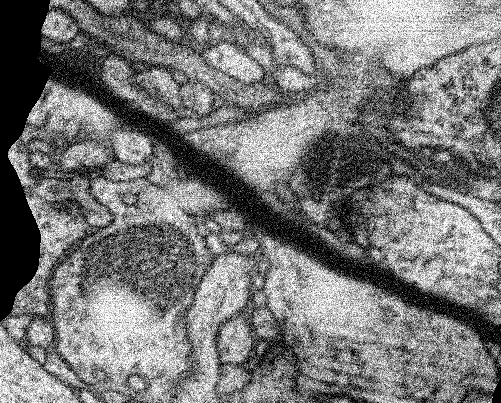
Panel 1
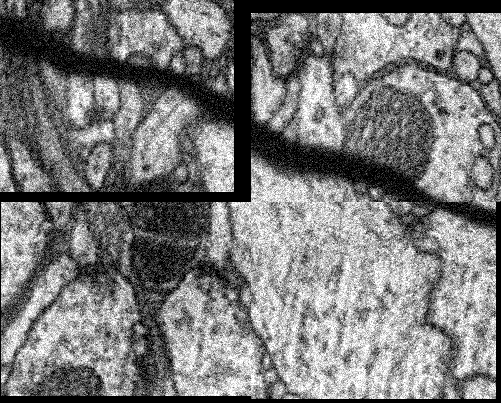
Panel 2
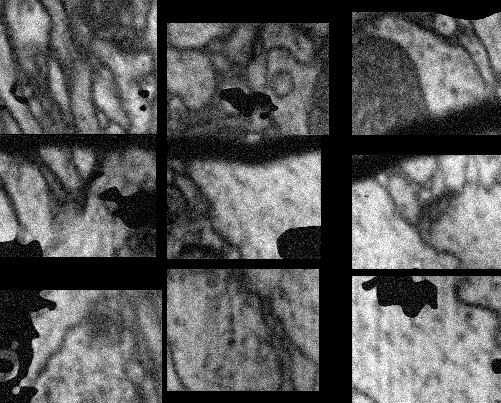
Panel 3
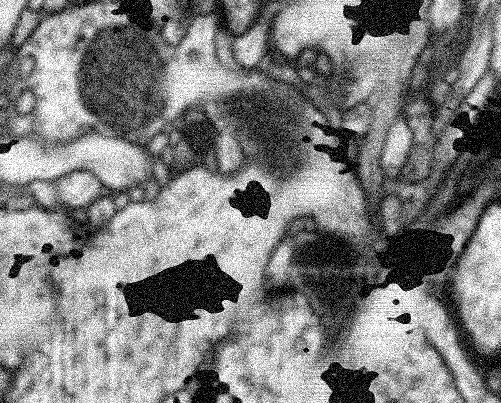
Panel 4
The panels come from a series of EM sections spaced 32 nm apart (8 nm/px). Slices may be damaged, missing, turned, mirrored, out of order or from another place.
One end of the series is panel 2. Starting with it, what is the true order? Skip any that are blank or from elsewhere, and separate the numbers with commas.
2, 4, 1, 3

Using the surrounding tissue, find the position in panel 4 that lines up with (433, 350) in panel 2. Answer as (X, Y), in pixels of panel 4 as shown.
(46, 342)

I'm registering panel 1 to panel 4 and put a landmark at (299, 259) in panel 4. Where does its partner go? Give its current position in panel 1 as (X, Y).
(317, 190)

